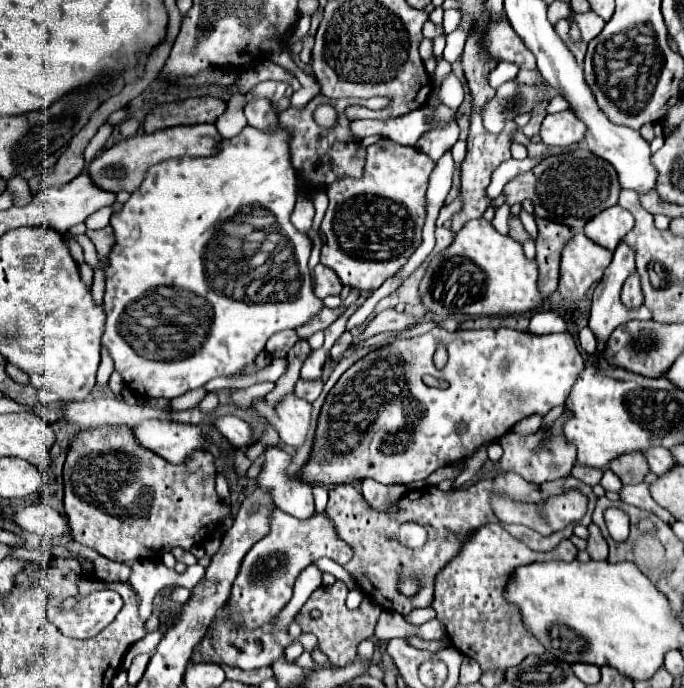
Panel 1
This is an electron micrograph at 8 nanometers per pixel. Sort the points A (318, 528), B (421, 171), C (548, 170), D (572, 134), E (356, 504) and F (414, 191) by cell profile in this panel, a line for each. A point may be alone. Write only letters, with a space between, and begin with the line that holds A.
A
B F
C
D
E

